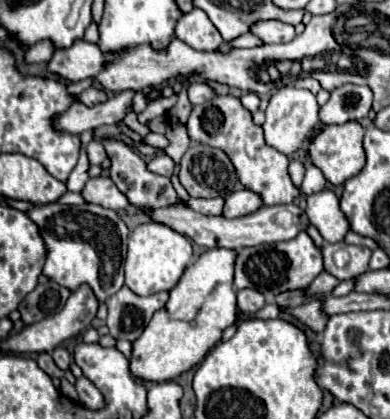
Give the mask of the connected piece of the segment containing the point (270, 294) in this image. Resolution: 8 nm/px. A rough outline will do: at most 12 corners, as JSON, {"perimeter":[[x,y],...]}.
{"perimeter":[[306,232],[238,250],[234,288],[266,300],[306,288],[322,270]]}

